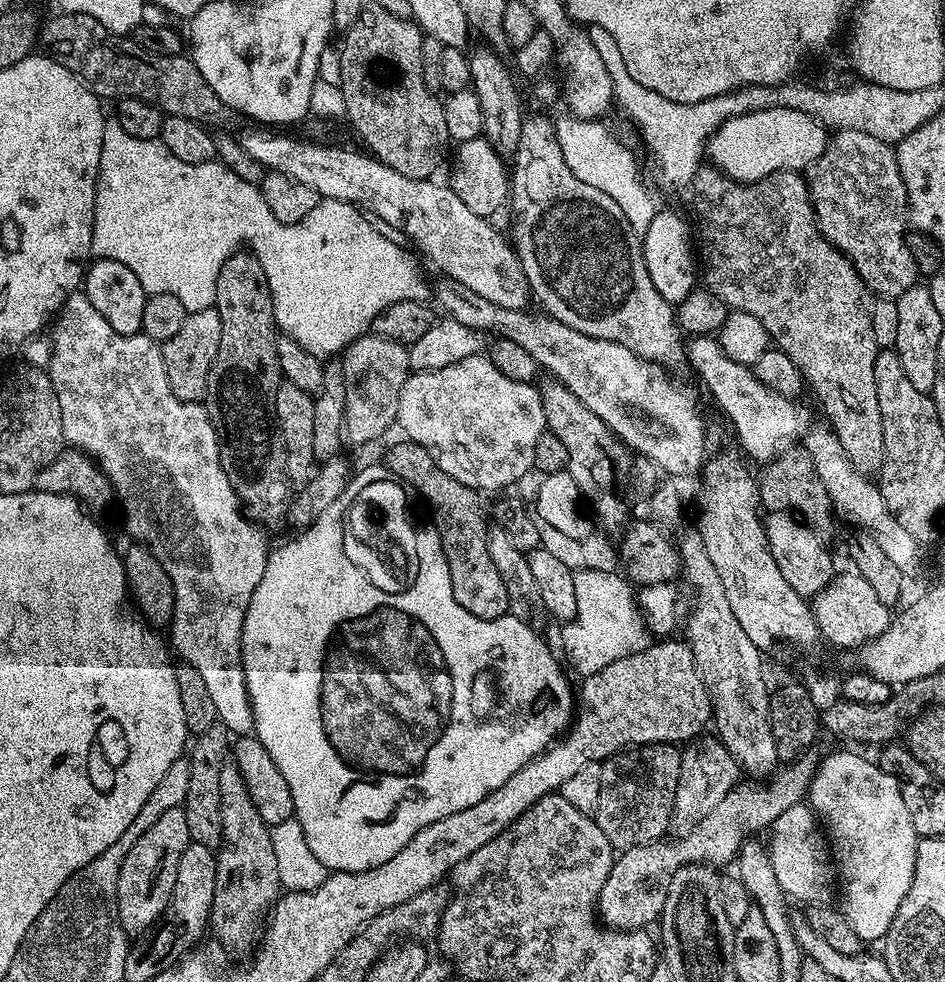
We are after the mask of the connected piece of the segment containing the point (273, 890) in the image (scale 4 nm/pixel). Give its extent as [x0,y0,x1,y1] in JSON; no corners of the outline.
[210,762,282,952]

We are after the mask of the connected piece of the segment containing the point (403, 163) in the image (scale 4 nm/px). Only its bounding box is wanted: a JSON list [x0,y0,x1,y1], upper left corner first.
[340,2,450,180]

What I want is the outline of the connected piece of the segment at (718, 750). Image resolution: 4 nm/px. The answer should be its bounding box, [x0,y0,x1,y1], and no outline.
[672,739,742,826]

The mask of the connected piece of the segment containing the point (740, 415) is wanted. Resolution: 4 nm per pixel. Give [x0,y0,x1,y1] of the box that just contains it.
[686,335,809,461]

